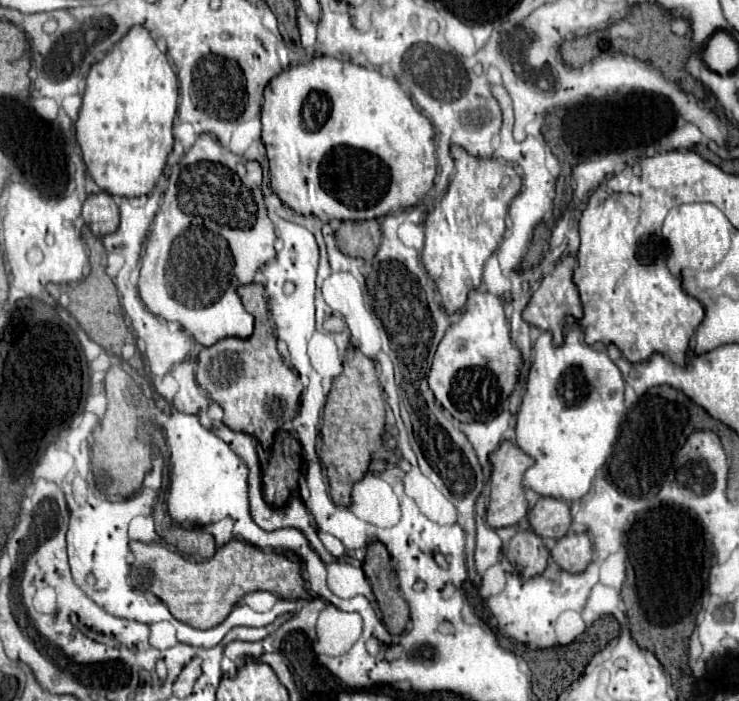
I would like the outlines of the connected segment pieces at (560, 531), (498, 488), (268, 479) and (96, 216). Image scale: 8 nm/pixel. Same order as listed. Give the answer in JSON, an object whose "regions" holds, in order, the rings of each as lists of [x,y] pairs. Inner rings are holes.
{"regions":[[[[541,497],[529,513],[529,523],[539,537],[561,539],[571,527],[569,503],[555,497]]],[[[503,441],[499,449],[491,455],[493,475],[491,475],[491,503],[487,507],[487,523],[495,527],[515,527],[527,515],[527,499],[523,487],[523,475],[529,467],[533,467],[533,459],[523,453],[515,443]]],[[[277,431],[273,455],[263,473],[263,499],[271,507],[283,507],[299,487],[303,451],[301,443],[287,431]]],[[[107,191],[89,195],[83,203],[83,221],[97,237],[115,233],[119,227],[119,207],[115,199]]]]}

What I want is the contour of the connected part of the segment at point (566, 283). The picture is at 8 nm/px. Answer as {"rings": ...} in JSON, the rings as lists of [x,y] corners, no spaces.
{"rings":[[[567,255],[561,259],[561,263],[555,267],[555,271],[547,277],[543,277],[543,281],[539,283],[539,287],[533,291],[531,301],[527,305],[527,309],[523,311],[523,317],[529,325],[539,327],[541,331],[549,331],[553,335],[553,343],[561,345],[563,341],[563,321],[567,315],[581,319],[583,317],[583,307],[579,301],[579,293],[573,285],[573,271],[577,269],[577,259],[573,255]]]}

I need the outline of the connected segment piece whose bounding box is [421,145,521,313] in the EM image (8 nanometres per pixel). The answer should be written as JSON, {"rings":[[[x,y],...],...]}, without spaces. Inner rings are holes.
{"rings":[[[457,145],[451,147],[451,155],[455,159],[455,175],[449,183],[447,195],[425,219],[425,249],[423,249],[423,257],[421,257],[427,273],[431,275],[431,279],[435,281],[435,285],[439,289],[439,295],[441,295],[441,301],[443,301],[443,307],[447,309],[447,313],[461,311],[467,301],[469,291],[479,287],[483,263],[495,253],[499,241],[503,239],[507,207],[509,207],[511,199],[519,193],[519,187],[521,187],[521,177],[517,175],[517,171],[499,159],[479,159],[479,157],[467,155],[467,151]],[[505,177],[509,177],[509,183],[503,187],[501,183]]]}

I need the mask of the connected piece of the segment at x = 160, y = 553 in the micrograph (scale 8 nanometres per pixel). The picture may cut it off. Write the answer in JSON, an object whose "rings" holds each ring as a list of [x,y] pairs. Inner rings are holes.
{"rings":[[[231,539],[227,545],[217,549],[217,553],[203,563],[191,563],[183,555],[169,551],[161,543],[131,543],[131,553],[135,561],[131,565],[131,583],[139,591],[151,591],[157,595],[171,611],[171,615],[191,627],[211,629],[219,625],[231,611],[235,603],[239,603],[247,593],[269,591],[279,595],[281,599],[307,599],[305,581],[299,575],[299,565],[293,563],[285,555],[263,553],[255,545],[247,541]]]}

